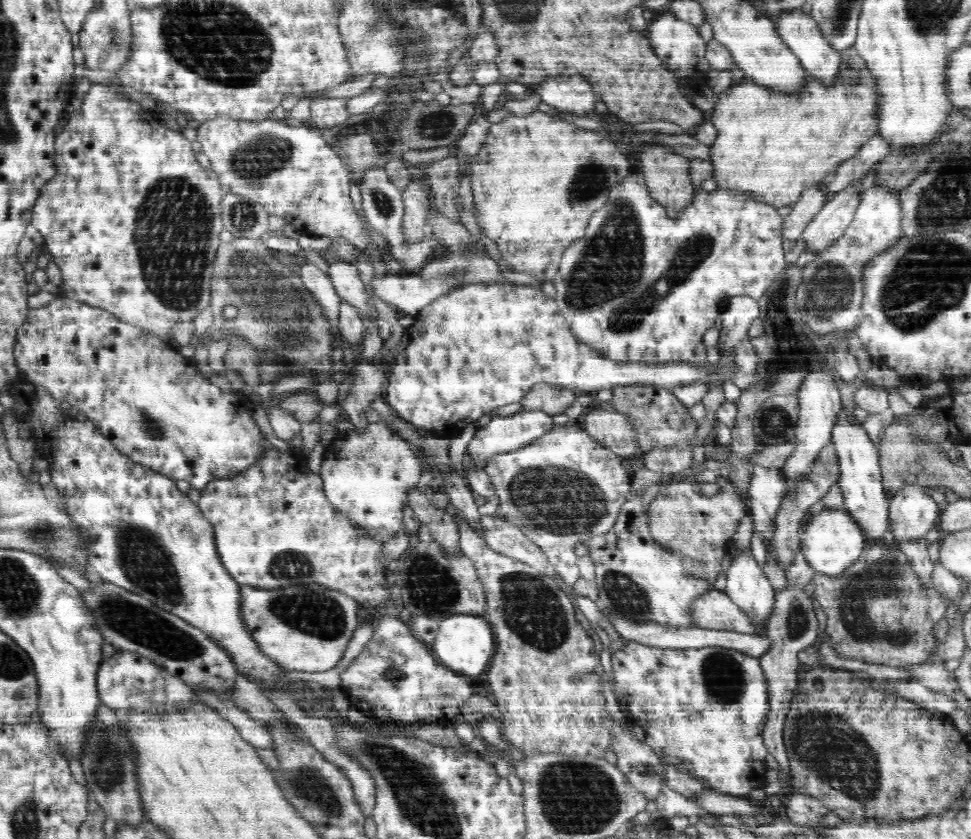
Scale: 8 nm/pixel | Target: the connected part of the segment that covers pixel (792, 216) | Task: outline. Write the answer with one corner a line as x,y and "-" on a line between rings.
814,184
799,196
798,202
792,205
791,213
784,217
784,224
782,224
782,240
785,242
783,249
788,264
795,264
800,254
804,252
804,248
794,247
794,242
803,238
807,224
810,224
810,221
820,212
821,208
826,203
826,186

